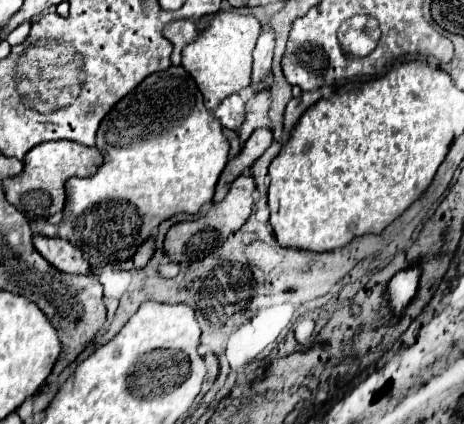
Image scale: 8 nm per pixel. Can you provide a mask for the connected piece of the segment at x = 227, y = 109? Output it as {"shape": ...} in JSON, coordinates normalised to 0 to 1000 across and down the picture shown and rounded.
{"shape":[[[500,222],[496,231],[483,231],[478,245],[461,259],[461,274],[478,288],[478,297],[496,307],[517,307],[526,274],[530,274],[530,250],[526,236],[513,222]]]}

